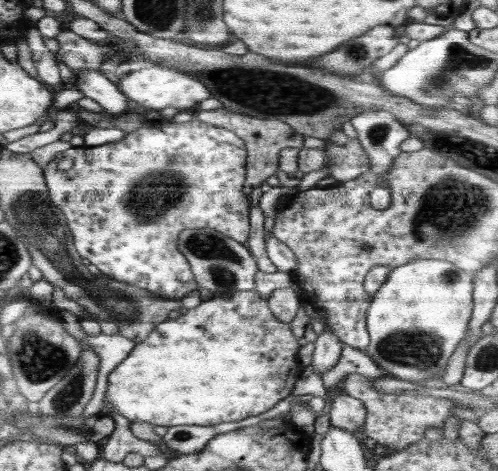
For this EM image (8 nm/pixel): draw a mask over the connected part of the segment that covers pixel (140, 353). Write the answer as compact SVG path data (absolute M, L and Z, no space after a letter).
M255 290L236 292L232 298L216 298L202 301L195 309L188 309L188 312L174 319L168 319L154 327L154 330L128 353L128 356L108 374L108 386L104 397L105 411L118 414L128 418L131 422L148 422L158 426L183 426L200 425L214 426L220 422L238 422L251 416L257 416L271 410L280 400L290 396L294 384L301 374L302 367L297 358L300 344L296 340L289 323L278 320L270 308L266 299L262 299Z

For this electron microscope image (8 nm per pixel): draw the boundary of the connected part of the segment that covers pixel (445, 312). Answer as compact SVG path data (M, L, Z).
M416 259L395 267L387 280L370 301L366 315L369 345L365 352L384 372L396 379L417 382L431 378L440 379L446 371L448 360L463 340L473 309L472 274L456 266L434 259Z

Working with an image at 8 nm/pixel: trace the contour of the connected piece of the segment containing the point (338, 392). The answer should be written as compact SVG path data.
M341 387L331 390L332 400L327 411L330 424L361 437L360 430L364 426L367 411L362 401L348 395Z

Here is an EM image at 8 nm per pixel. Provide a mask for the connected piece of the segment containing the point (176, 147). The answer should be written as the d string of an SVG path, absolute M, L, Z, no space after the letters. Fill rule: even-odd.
M195 117L185 123L176 123L172 119L162 118L158 121L148 120L148 124L144 124L138 130L126 134L118 142L108 142L108 144L102 144L102 146L92 146L92 148L83 145L79 148L73 147L69 150L64 150L64 152L58 152L52 162L43 170L43 176L47 184L50 203L54 204L64 214L66 224L68 224L69 230L73 235L76 252L82 258L89 260L90 264L98 267L101 274L103 273L108 278L111 277L123 283L134 284L139 289L150 290L152 294L158 297L176 299L184 298L186 294L198 288L186 257L182 252L178 252L178 247L176 246L180 233L188 229L212 227L228 236L228 238L236 240L236 242L244 244L249 238L249 198L242 192L246 178L246 158L243 141L234 132L200 122ZM64 159L72 160L74 163L70 170L60 170L58 168L58 163Z

